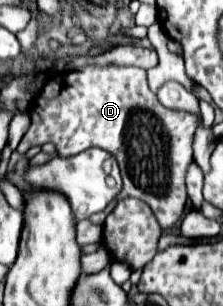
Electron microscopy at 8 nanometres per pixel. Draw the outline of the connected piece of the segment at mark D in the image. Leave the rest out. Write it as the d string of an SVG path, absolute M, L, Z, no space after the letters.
M85 65L77 71L65 71L61 75L55 75L45 83L37 101L33 101L29 109L29 117L31 117L31 125L17 147L21 155L25 155L29 147L43 145L47 141L55 143L61 157L77 155L87 147L101 147L117 159L121 169L123 189L115 197L115 201L125 197L137 197L145 201L153 209L161 229L171 229L181 219L187 203L185 175L191 165L193 137L199 127L199 119L193 113L163 107L157 95L149 89L145 69L121 67L121 65L107 65L107 67Z

